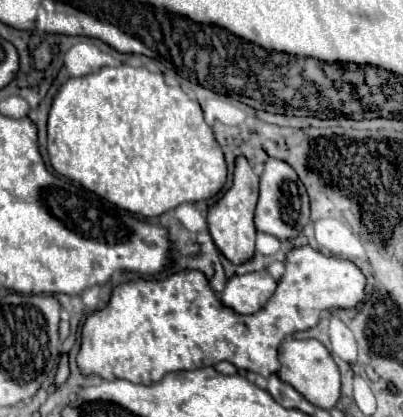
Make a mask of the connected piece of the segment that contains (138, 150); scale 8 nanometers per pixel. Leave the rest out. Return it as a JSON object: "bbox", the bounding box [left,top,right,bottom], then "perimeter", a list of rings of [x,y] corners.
{"bbox":[47,64,227,218],"perimeter":[[[119,64],[81,78],[69,78],[51,104],[47,140],[49,160],[57,174],[81,184],[123,210],[147,218],[161,216],[183,202],[207,200],[215,196],[227,180],[223,152],[211,126],[203,120],[201,106],[179,86],[165,84],[163,74],[149,72],[141,66],[133,68]]]}

